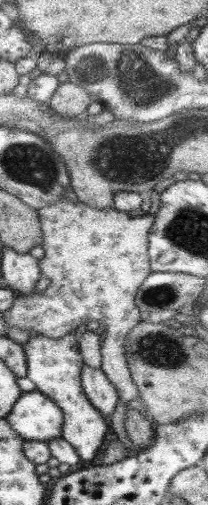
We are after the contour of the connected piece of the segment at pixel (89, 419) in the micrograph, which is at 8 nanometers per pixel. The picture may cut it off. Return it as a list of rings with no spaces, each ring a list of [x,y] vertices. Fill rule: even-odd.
[[[74,330],[56,339],[44,337],[32,331],[28,342],[21,346],[26,359],[25,376],[34,383],[36,391],[43,393],[61,409],[63,422],[60,437],[74,448],[82,464],[86,465],[98,453],[100,445],[104,442],[106,423],[103,415],[92,407],[81,388],[79,371],[84,362],[80,358],[76,342]]]

